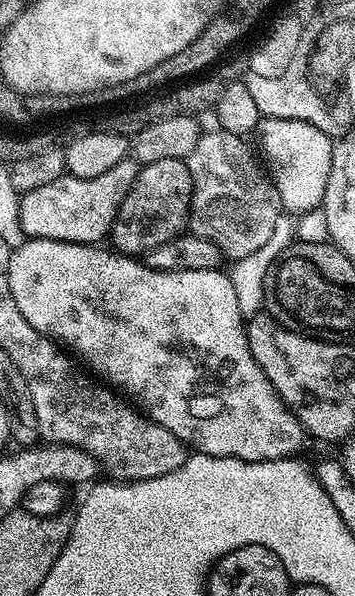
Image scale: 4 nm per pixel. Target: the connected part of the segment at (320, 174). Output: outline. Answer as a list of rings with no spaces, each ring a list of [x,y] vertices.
[[[265,118],[260,125],[262,149],[270,160],[268,173],[274,182],[278,198],[287,214],[303,215],[317,210],[328,187],[328,175],[332,167],[334,141],[324,131],[312,127],[307,121]]]

